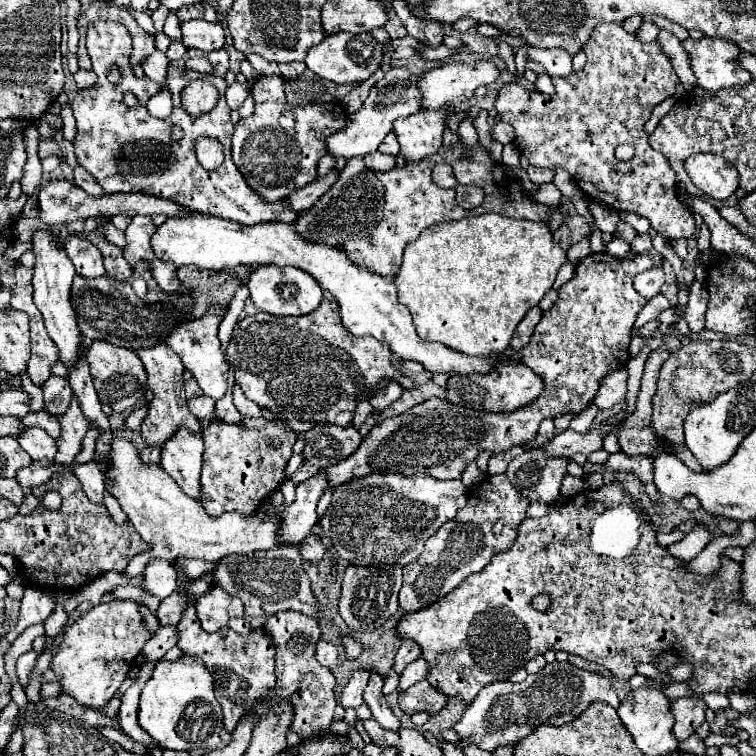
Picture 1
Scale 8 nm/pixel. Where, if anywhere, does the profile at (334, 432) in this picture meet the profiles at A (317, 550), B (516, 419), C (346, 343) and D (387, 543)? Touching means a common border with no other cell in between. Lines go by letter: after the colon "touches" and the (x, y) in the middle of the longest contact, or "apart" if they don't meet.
A: apart
B: touches (332, 464)
C: touches (333, 424)
D: apart

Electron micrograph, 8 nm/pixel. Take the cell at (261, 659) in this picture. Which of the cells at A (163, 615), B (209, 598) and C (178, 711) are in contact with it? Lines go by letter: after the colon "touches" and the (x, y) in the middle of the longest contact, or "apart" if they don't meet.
A: touches (182, 611)
B: touches (203, 628)
C: touches (213, 684)

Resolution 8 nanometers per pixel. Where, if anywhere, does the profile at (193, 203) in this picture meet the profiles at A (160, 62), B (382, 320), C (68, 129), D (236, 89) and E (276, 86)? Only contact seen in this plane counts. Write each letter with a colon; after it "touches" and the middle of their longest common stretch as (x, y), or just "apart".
A: touches (155, 80)
B: touches (238, 222)
C: touches (75, 122)
D: touches (225, 99)
E: touches (244, 177)

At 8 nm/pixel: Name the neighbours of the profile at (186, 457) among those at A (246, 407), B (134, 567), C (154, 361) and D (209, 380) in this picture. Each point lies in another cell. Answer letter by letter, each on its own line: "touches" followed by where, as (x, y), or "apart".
A: apart
B: touches (177, 484)
C: touches (177, 431)
D: apart

